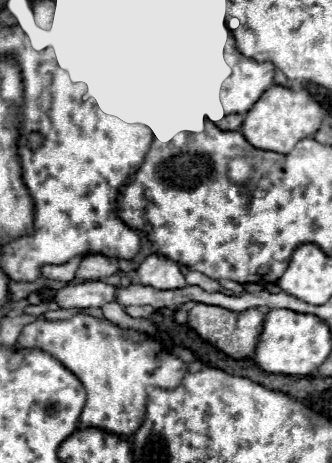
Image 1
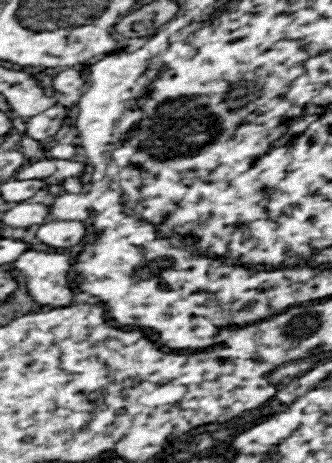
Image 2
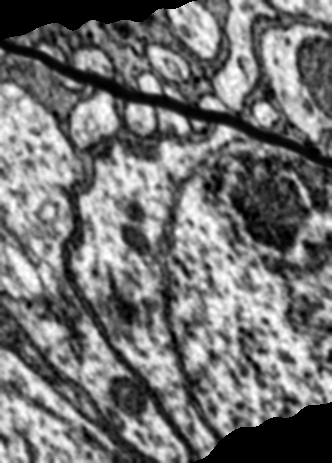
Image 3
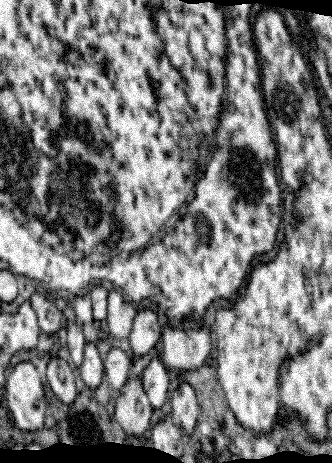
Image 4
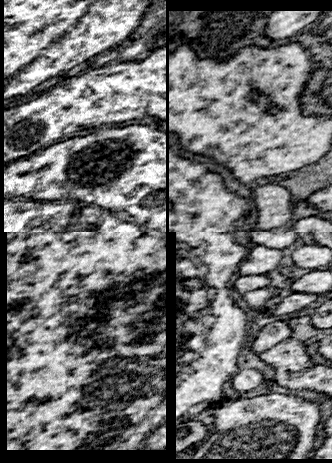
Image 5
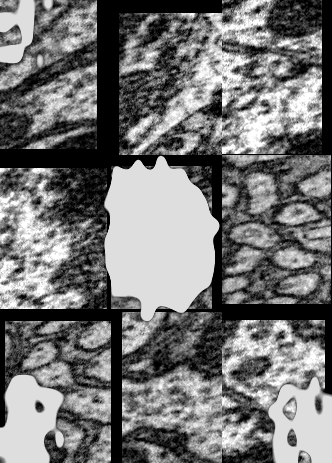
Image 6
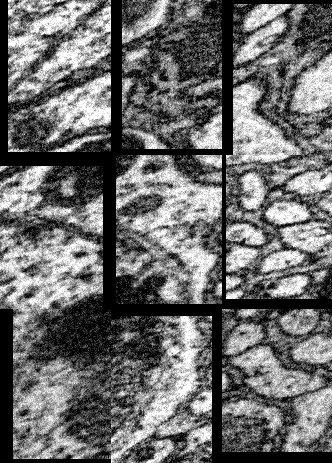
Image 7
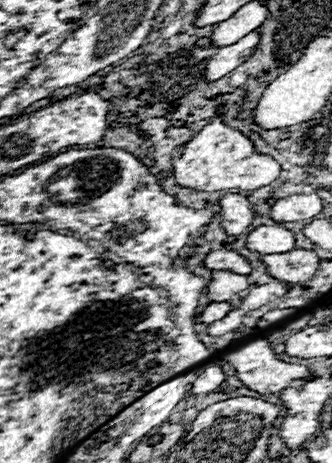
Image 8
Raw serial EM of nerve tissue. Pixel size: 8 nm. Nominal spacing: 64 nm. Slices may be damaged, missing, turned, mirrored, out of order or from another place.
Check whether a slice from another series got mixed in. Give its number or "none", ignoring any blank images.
1

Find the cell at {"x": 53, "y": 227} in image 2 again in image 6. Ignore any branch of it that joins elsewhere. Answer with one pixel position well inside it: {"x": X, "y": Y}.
{"x": 258, "y": 235}

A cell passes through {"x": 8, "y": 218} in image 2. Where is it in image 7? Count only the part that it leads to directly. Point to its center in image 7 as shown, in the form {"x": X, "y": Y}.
{"x": 284, "y": 259}

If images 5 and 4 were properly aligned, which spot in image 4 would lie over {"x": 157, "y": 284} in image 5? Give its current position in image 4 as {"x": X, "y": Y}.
{"x": 104, "y": 206}

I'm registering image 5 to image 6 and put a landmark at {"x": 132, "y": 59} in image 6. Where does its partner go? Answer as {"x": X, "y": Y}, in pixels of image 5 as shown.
{"x": 130, "y": 342}

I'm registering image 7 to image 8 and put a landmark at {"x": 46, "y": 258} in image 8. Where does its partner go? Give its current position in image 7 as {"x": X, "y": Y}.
{"x": 42, "y": 256}

